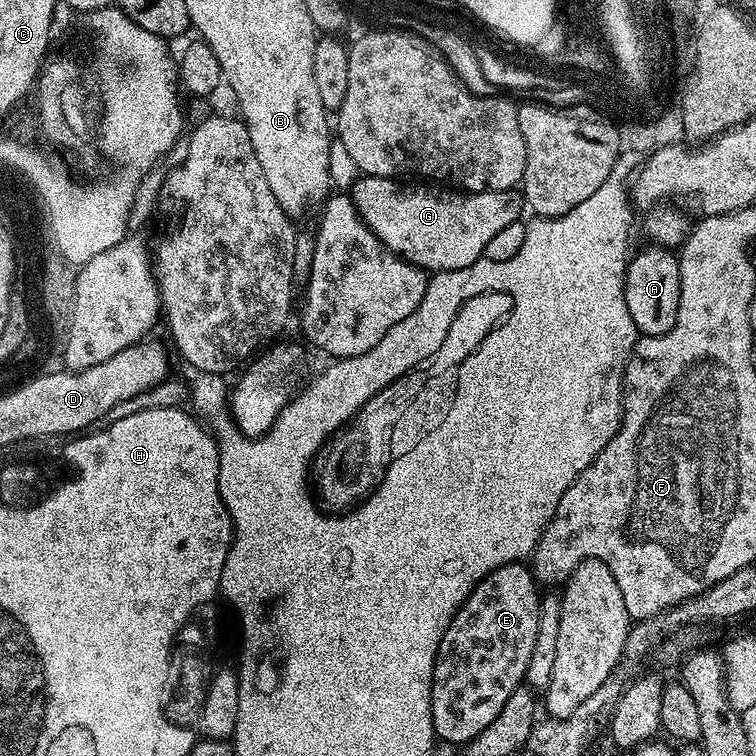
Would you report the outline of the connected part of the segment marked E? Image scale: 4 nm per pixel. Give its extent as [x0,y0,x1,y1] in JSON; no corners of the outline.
[432,562,542,746]

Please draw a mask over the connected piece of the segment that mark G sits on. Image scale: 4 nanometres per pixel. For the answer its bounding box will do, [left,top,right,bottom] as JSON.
[350,175,522,273]

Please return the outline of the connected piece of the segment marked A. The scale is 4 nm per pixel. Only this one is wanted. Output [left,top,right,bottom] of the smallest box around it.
[624,246,680,336]

